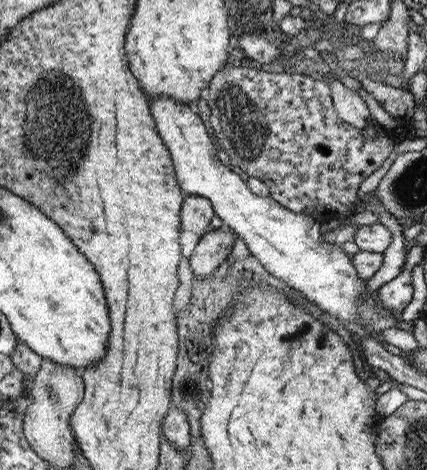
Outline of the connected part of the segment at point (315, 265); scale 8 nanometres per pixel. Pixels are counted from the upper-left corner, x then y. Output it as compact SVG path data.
M164 95L152 97L148 101L160 138L170 153L179 188L183 189L187 195L208 198L213 205L215 214L220 216L238 238L243 240L252 255L272 276L300 292L304 298L316 305L327 316L337 317L340 321L346 320L346 322L362 324L378 333L384 332L388 328L398 328L396 315L377 302L378 291L367 292L369 290L368 279L358 277L352 257L344 252L340 245L329 244L323 240L320 223L306 214L298 214L282 207L271 197L253 194L248 189L243 174L220 162L216 155L219 147L204 126L200 114L193 112L188 104L176 101L172 97L164 97Z

